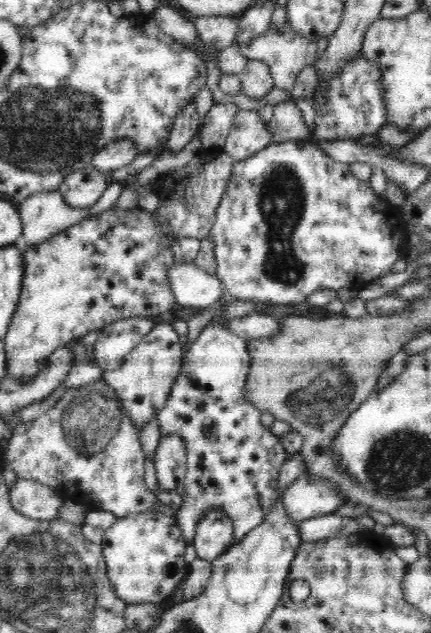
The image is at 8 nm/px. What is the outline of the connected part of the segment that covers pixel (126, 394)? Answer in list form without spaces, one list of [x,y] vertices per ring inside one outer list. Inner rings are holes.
[[[156,319],[152,330],[125,356],[124,362],[116,370],[103,371],[102,379],[116,390],[116,400],[120,402],[123,412],[128,413],[130,421],[136,423],[138,430],[141,431],[150,419],[158,416],[159,410],[165,405],[170,389],[183,365],[182,351],[180,335],[172,325]]]

